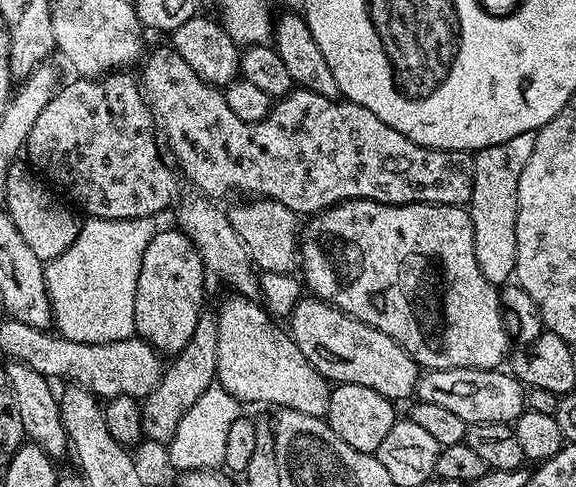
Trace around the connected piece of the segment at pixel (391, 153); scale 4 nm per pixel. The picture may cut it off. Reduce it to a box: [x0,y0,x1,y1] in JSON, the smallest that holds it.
[24,47,474,220]

